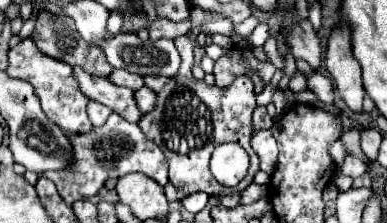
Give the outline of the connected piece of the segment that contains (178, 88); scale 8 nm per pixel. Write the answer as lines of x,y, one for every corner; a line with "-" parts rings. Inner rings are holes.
187,36
175,38
175,46
181,56
179,72
173,78
147,74
143,76
145,86
153,88
157,94
157,106
153,112
145,114
139,122
143,134
153,140
169,160
169,182
177,188
177,200
187,198
193,192
207,192
213,194
239,194
245,190
253,176
259,172
259,158
251,148
251,114
257,106
255,102
255,86
249,76
235,78
235,84
229,88
207,86
199,82
191,74
193,66
193,42
-
223,142
239,142
251,156
251,168
247,176
235,188
221,186
209,172
209,158
215,146

